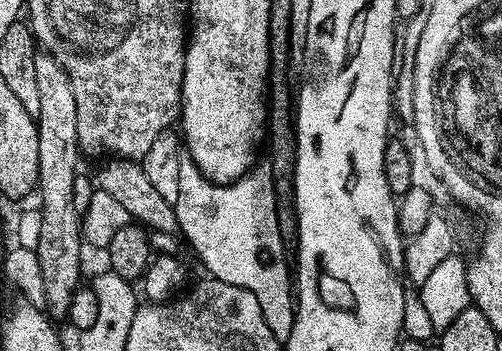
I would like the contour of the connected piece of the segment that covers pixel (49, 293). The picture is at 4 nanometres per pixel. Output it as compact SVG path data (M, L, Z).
M38 53L35 60L35 77L39 87L39 112L35 115L37 131L39 132L39 176L37 177L36 193L41 194L41 227L39 242L36 249L39 262L39 272L42 273L43 292L45 293L44 309L53 320L68 319L68 309L71 308L72 296L78 290L81 281L81 224L79 221L79 202L77 206L77 109L75 94L71 92L71 82L67 72L57 63L52 54Z

